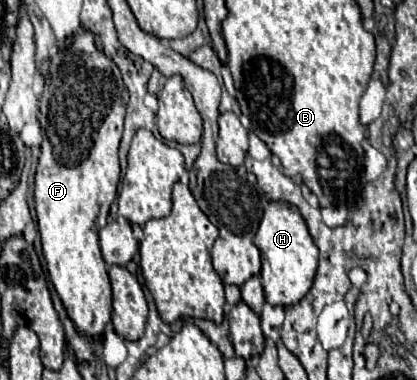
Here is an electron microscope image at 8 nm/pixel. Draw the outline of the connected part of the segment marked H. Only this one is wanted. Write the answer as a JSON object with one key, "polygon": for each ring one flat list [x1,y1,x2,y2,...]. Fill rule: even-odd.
{"polygon":[[271,202,263,212,263,220,253,240,261,252,261,284,265,300,271,306,291,306,299,302,311,290,319,262,319,250,309,236,299,210,287,202]]}

